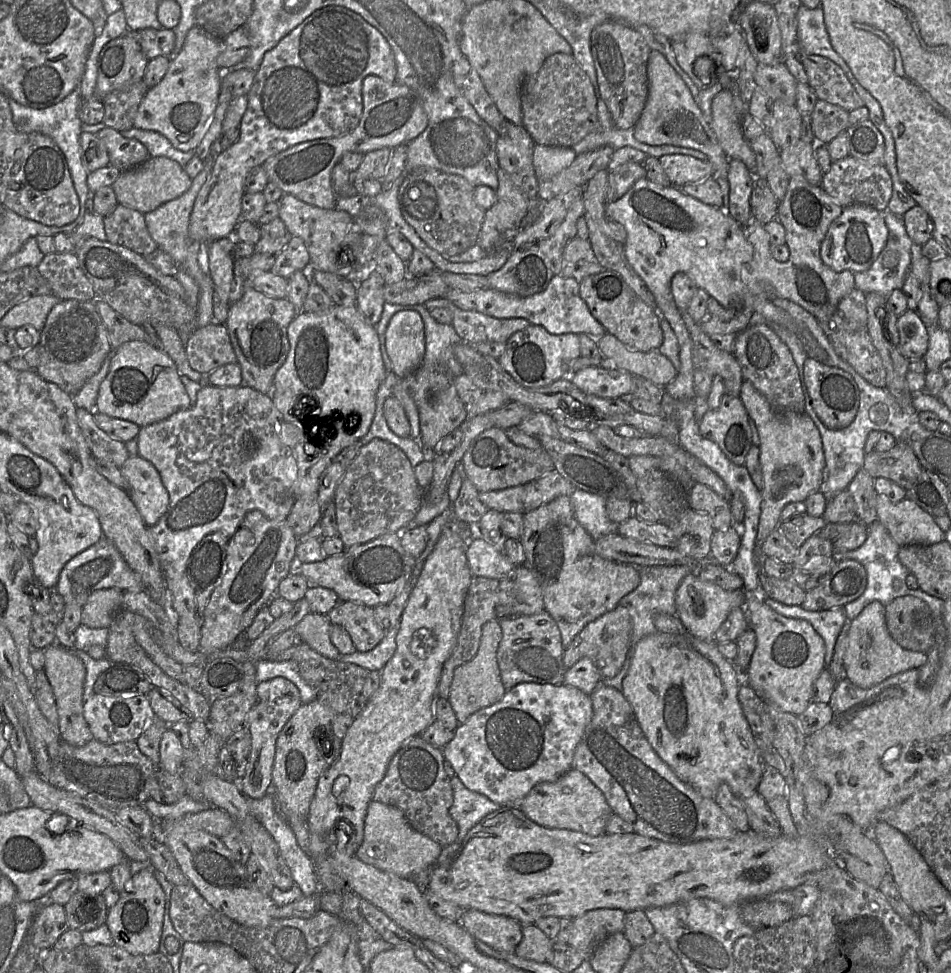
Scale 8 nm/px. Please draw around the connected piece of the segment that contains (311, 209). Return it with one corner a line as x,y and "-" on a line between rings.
284,194
278,201
279,217
290,235
301,238
310,254
311,270
330,272
339,277
354,279
354,256
342,249
342,243
354,217
343,210
322,209
307,204
294,195

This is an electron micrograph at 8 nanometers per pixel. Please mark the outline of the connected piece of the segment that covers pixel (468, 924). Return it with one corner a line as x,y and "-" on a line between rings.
467,909
461,924
472,936
501,952
515,953
523,938
523,925
507,916

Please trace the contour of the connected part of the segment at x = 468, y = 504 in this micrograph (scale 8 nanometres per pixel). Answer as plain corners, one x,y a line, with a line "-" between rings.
468,478
463,479
459,495
449,509
456,522
478,524
488,510
478,495
479,491
474,484

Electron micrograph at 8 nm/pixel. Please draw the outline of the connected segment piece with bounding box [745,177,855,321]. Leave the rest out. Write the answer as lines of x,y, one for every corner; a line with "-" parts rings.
790,177
789,185
784,198
779,201
778,220
786,230
786,245
790,250
789,259
785,262
777,261
771,253
771,243
769,234
764,225
746,226
747,240
754,248
754,256
751,262
752,275
757,281
764,281
770,289
770,295
786,298
804,308
818,321
828,320
835,312
840,300
855,289
854,273
845,270
834,271
821,259
820,248
823,239
831,223
839,217
844,207
837,204
821,187
821,185
811,185
803,177

